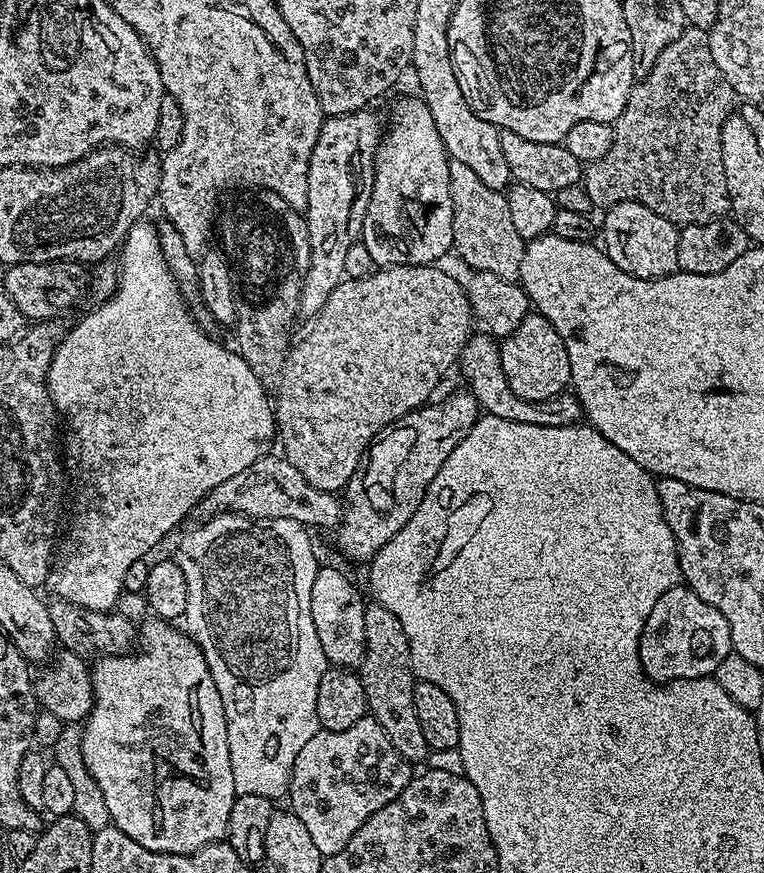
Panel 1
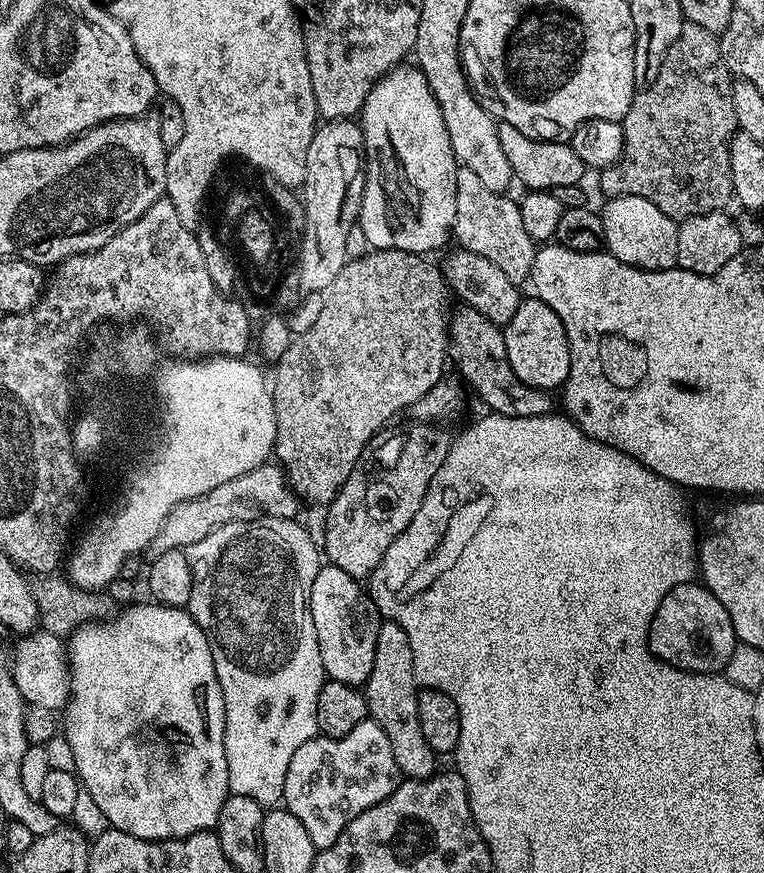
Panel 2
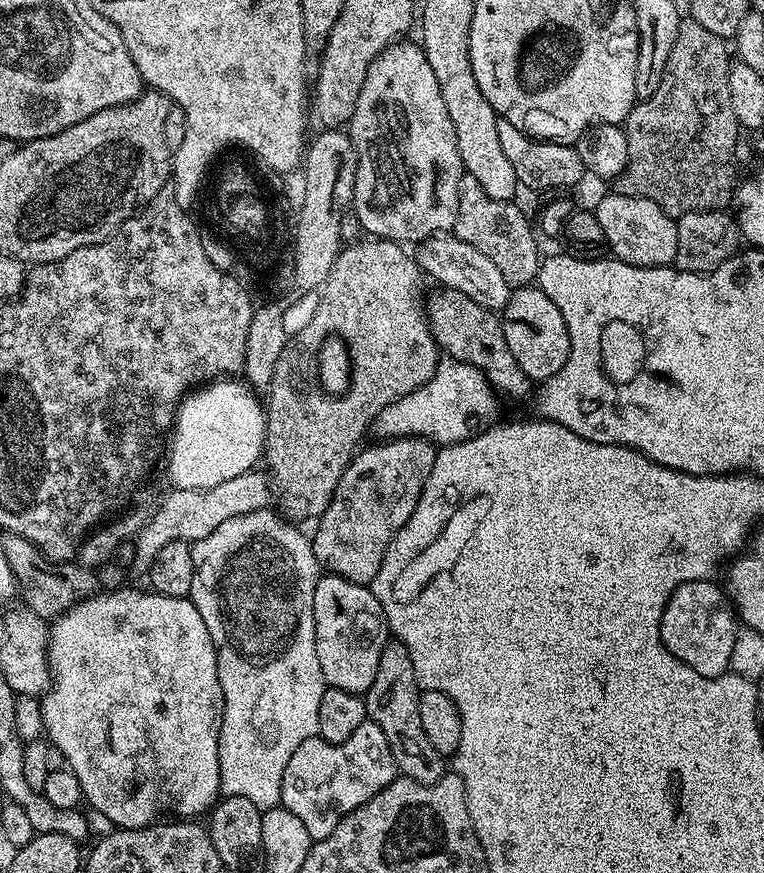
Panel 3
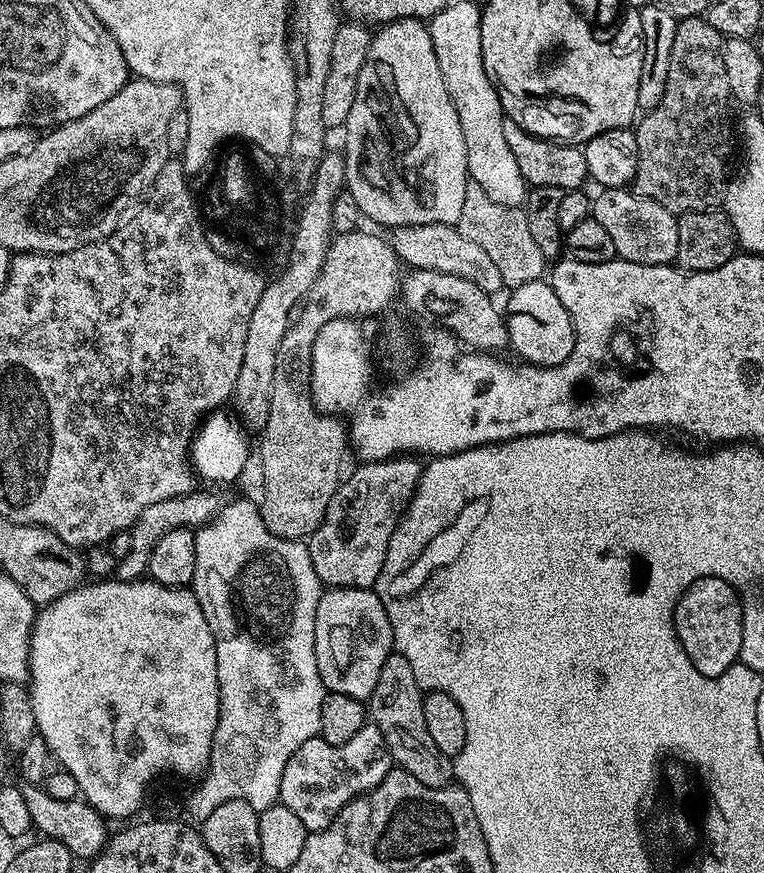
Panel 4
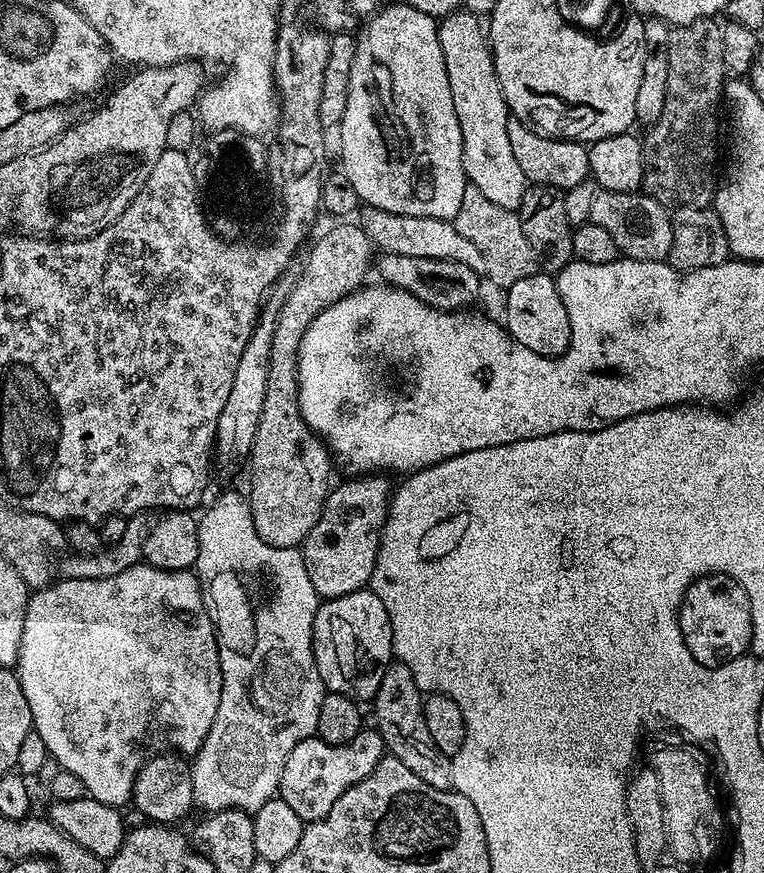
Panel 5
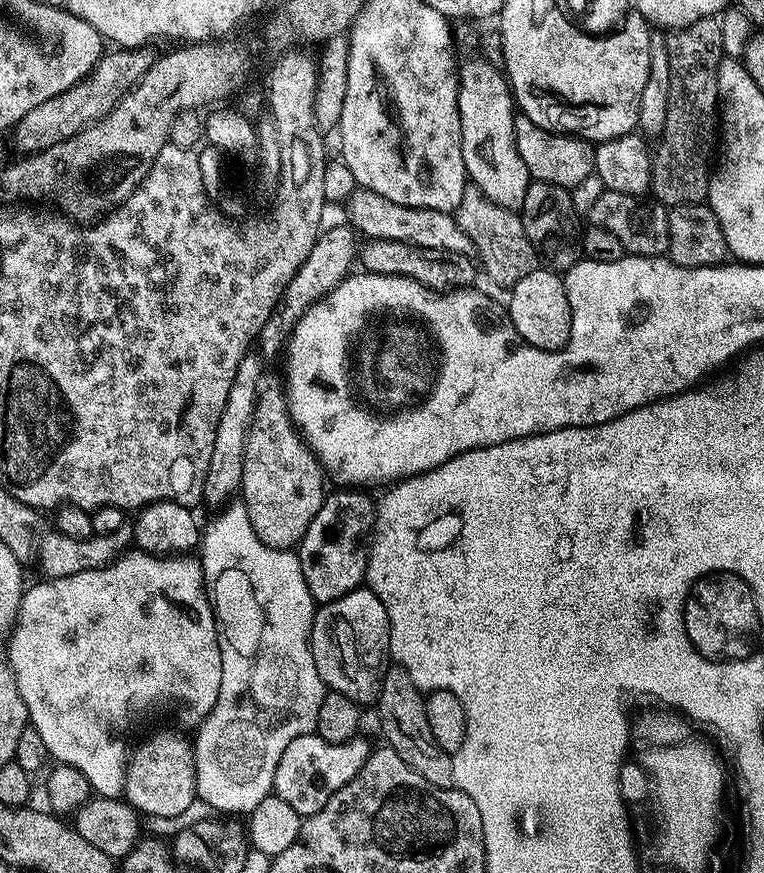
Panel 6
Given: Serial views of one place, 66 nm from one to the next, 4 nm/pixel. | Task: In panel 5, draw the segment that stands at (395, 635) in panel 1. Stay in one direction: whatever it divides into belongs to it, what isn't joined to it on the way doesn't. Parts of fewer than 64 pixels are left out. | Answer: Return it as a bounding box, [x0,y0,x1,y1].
[374,662,454,790]

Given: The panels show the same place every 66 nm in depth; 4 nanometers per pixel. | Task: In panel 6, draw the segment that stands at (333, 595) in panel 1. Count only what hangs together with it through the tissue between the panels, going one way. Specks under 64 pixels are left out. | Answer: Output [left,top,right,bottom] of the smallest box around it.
[312,586,390,705]

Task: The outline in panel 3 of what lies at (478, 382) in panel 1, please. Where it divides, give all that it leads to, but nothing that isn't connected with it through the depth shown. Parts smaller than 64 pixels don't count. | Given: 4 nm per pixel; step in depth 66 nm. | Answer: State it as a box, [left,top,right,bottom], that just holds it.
[426,287,534,400]

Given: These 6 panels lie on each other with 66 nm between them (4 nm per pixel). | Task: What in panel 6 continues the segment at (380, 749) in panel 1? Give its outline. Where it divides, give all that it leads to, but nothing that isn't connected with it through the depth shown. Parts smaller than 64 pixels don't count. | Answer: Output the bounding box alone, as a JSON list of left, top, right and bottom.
[272,734,370,818]

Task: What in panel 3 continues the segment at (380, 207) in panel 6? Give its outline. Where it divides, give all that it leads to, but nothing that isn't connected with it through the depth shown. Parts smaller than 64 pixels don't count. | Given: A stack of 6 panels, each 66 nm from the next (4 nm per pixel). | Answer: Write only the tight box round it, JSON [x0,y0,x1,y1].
[414,234,510,313]

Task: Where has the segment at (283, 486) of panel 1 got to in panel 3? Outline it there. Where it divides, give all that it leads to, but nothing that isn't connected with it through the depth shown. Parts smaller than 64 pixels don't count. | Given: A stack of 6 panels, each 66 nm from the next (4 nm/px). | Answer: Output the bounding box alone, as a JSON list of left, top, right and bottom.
[130,470,274,577]

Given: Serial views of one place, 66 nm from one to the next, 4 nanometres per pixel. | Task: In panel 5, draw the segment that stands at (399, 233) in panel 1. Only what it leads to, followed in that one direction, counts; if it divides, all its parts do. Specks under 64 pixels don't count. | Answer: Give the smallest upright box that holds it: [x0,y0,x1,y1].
[338,2,468,221]

